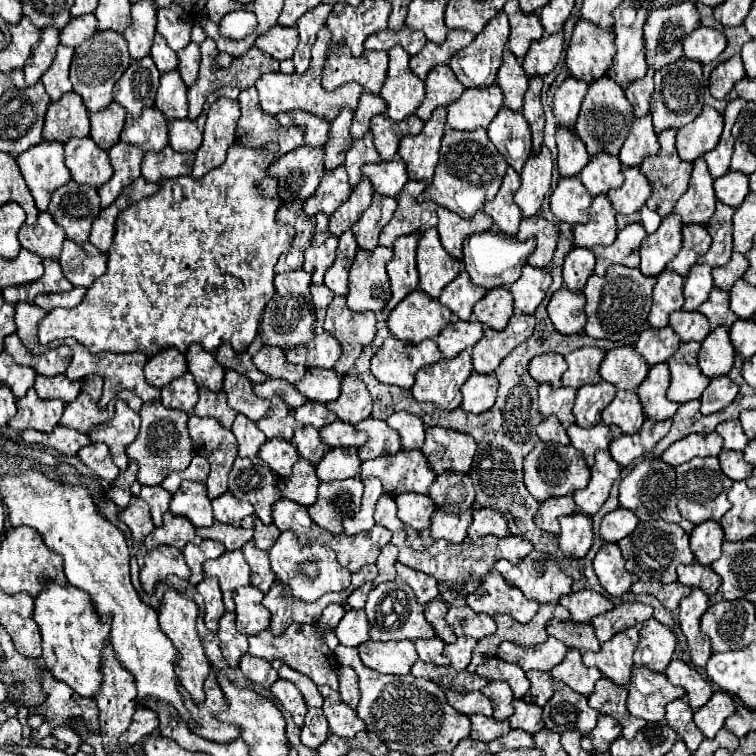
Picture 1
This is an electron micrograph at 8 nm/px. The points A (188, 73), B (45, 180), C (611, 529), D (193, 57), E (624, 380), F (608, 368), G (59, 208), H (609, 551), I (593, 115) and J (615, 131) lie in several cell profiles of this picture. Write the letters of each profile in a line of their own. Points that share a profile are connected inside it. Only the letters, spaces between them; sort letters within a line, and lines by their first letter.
A D
B
C
E F
G
H
I J

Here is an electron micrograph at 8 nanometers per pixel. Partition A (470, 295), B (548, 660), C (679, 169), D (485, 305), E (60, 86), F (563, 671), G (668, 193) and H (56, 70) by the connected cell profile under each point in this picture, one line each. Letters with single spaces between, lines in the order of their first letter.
A
B
C G
D
E H
F

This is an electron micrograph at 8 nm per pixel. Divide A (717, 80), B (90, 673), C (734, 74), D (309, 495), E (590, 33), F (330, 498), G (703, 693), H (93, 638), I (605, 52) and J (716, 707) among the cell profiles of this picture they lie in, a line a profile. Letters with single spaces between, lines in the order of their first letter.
A C
B H
D
E I
F
G
J

